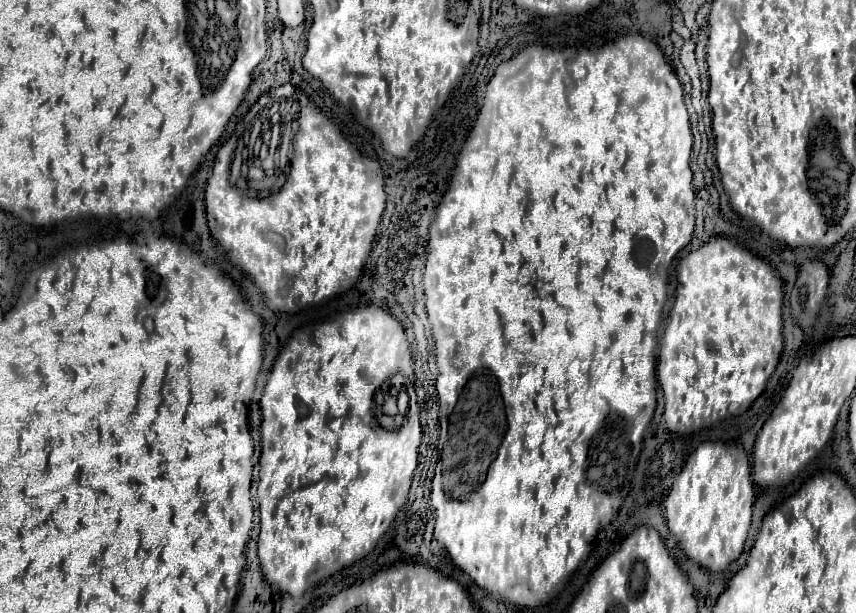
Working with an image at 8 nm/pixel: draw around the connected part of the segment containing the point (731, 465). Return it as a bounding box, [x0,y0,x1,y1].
[665,442,753,574]

